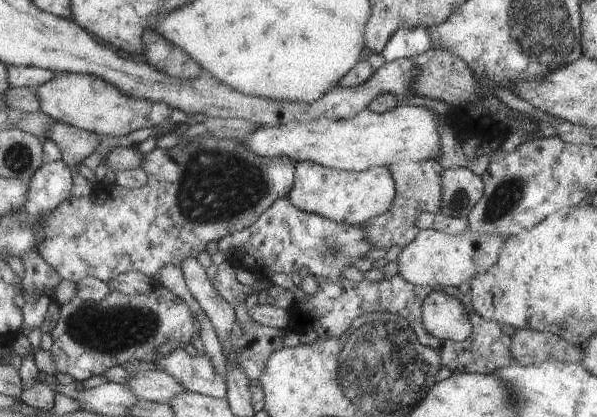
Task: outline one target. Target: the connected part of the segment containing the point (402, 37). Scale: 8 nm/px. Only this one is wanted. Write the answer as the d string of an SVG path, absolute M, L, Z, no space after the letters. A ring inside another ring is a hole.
M399 27L389 41L386 47L383 47L380 55L385 57L386 61L394 61L397 58L413 58L419 53L424 53L431 48L431 37L425 27Z

